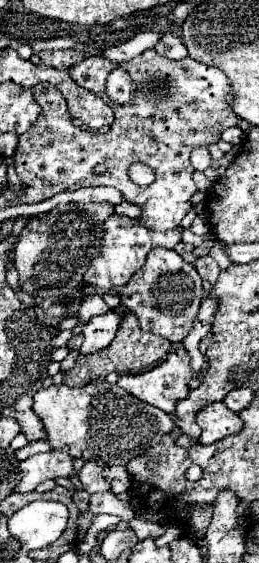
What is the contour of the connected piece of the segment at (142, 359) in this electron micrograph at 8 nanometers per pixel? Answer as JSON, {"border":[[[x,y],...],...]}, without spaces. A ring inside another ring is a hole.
{"border":[[[126,312],[126,316],[122,316],[122,324],[116,332],[116,338],[104,350],[100,350],[96,354],[78,356],[74,368],[70,372],[66,372],[64,384],[66,386],[84,386],[84,384],[92,382],[94,378],[108,376],[110,372],[116,372],[116,374],[142,374],[144,370],[158,364],[170,350],[172,350],[172,344],[168,340],[164,340],[162,336],[150,334],[150,332],[142,332],[134,312]]]}

